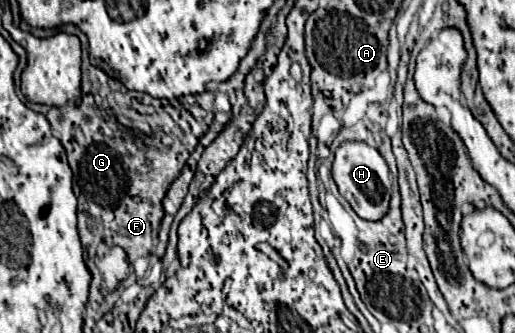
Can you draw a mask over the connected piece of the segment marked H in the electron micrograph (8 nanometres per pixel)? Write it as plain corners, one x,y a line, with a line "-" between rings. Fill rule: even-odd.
365,142
341,144
335,152
333,180
337,182
341,196
351,204
359,218
377,222
387,214
391,202
391,178
385,158
375,148
369,148

